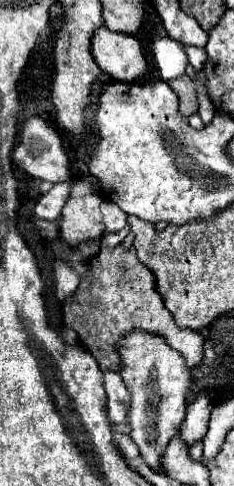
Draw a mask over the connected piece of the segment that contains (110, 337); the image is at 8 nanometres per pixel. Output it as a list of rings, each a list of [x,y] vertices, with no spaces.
[[[118,244],[114,248],[102,246],[100,252],[94,256],[94,260],[88,260],[86,266],[88,266],[88,270],[82,276],[80,286],[76,288],[72,298],[68,298],[64,302],[64,326],[78,334],[78,342],[98,360],[102,372],[120,372],[122,360],[120,360],[120,352],[118,352],[118,342],[124,336],[132,334],[132,330],[144,330],[152,336],[162,336],[166,340],[166,344],[170,348],[174,348],[186,360],[186,366],[190,366],[190,368],[194,368],[202,362],[202,358],[204,358],[204,338],[202,338],[202,334],[198,334],[194,330],[180,328],[174,322],[170,310],[166,310],[166,306],[164,306],[164,300],[162,300],[160,292],[156,290],[156,278],[154,278],[152,270],[148,270],[148,266],[144,266],[138,260],[134,246],[132,248],[124,248],[122,244]]]

